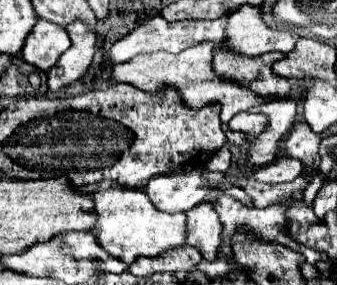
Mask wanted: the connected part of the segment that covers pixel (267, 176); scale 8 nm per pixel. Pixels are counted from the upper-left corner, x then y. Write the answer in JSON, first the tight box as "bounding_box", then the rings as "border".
{"bounding_box":[251,157,303,183],"border":[[[279,157],[271,165],[265,165],[259,171],[255,171],[251,177],[263,183],[287,183],[287,181],[293,181],[301,171],[303,171],[301,161]]]}

